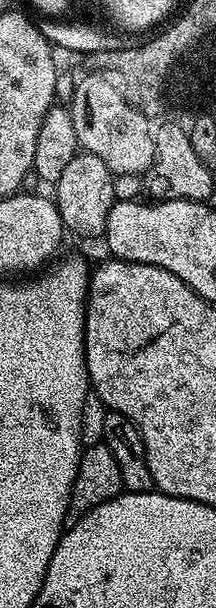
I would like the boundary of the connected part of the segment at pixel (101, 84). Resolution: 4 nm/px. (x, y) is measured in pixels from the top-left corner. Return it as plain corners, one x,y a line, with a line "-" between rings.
99,73
86,74
77,85
69,102
69,112
72,117
75,135
79,146
84,152
98,155
107,164
114,176
119,174
144,174
154,159
153,127
150,120
132,107
123,97
122,90

